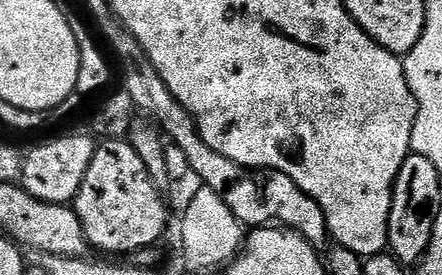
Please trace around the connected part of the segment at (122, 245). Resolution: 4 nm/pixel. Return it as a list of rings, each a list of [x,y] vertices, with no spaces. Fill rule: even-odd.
[[[106,139],[98,143],[95,158],[91,158],[91,166],[87,170],[87,178],[83,178],[83,186],[75,201],[77,221],[83,226],[85,236],[90,245],[101,252],[126,252],[132,254],[140,248],[152,248],[157,239],[165,232],[165,223],[169,220],[169,212],[165,209],[166,197],[151,182],[147,174],[147,166],[143,166],[143,158],[134,150],[132,144],[124,139]]]

